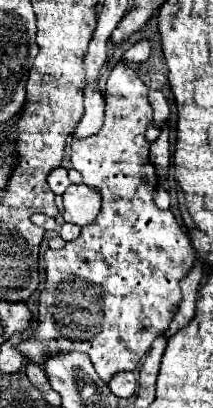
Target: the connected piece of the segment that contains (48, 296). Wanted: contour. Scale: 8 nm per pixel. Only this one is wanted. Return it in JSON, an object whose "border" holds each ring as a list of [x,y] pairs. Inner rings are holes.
{"border":[[[117,63],[117,65],[113,67],[113,71],[111,71],[111,75],[109,75],[105,87],[107,87],[107,89],[105,89],[105,121],[103,121],[103,127],[99,129],[99,133],[97,133],[95,137],[73,139],[73,143],[71,143],[71,163],[73,163],[73,169],[77,169],[77,171],[81,173],[85,185],[89,185],[89,187],[93,187],[93,189],[97,189],[97,191],[101,193],[101,197],[103,197],[101,213],[97,215],[97,219],[95,219],[93,223],[81,227],[81,235],[79,235],[75,241],[65,243],[63,249],[47,249],[47,253],[45,253],[45,289],[41,291],[41,297],[39,297],[39,325],[37,325],[37,331],[33,333],[33,339],[31,339],[31,341],[25,341],[25,343],[21,341],[21,343],[17,345],[17,349],[19,349],[29,361],[33,361],[33,363],[37,363],[37,365],[43,365],[43,359],[45,359],[45,355],[49,355],[49,353],[85,351],[85,353],[91,357],[93,367],[97,369],[99,377],[103,377],[103,381],[107,383],[117,371],[131,371],[131,369],[135,369],[137,363],[149,353],[153,339],[155,339],[159,333],[167,331],[169,321],[171,321],[171,317],[175,315],[177,303],[181,301],[179,281],[181,281],[181,279],[189,273],[189,269],[193,267],[193,261],[195,261],[195,255],[197,255],[197,253],[195,253],[195,249],[193,249],[193,245],[191,245],[189,235],[183,231],[183,227],[179,225],[179,221],[175,219],[175,215],[173,215],[171,211],[161,211],[161,209],[155,205],[155,201],[153,201],[153,193],[155,193],[155,189],[157,189],[157,171],[155,171],[155,165],[151,165],[151,161],[149,161],[149,141],[145,139],[145,129],[147,129],[147,125],[151,123],[151,119],[153,119],[153,109],[151,109],[151,105],[149,105],[149,101],[147,101],[147,91],[149,91],[149,87],[139,79],[139,75],[137,75],[131,67],[127,67],[127,65],[123,65],[123,63]],[[79,279],[89,279],[89,283],[83,285],[83,283],[79,283]],[[89,285],[93,285],[93,289],[91,289],[91,291],[93,291],[93,299],[91,299],[91,301],[83,297],[83,293],[91,293],[91,291],[85,291]],[[91,305],[97,307],[97,309],[95,309],[97,313],[93,313],[93,311],[89,309]]]}

